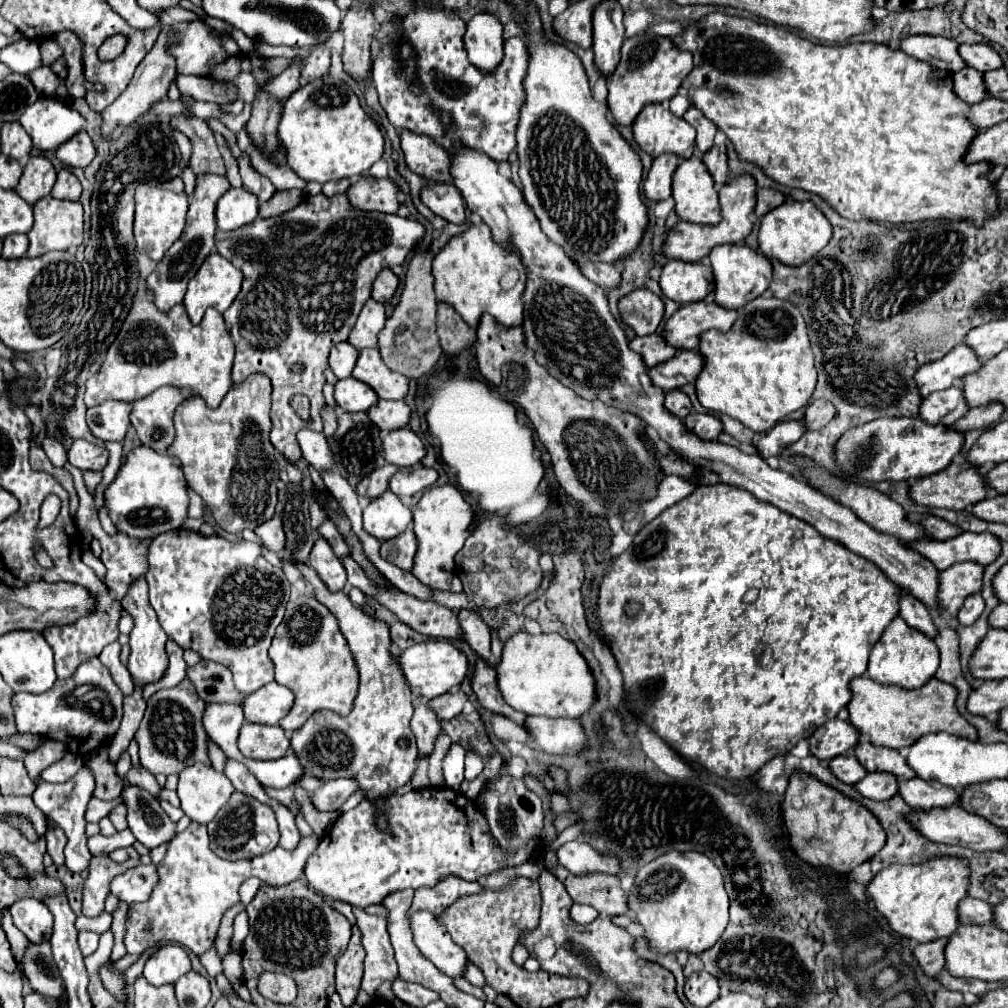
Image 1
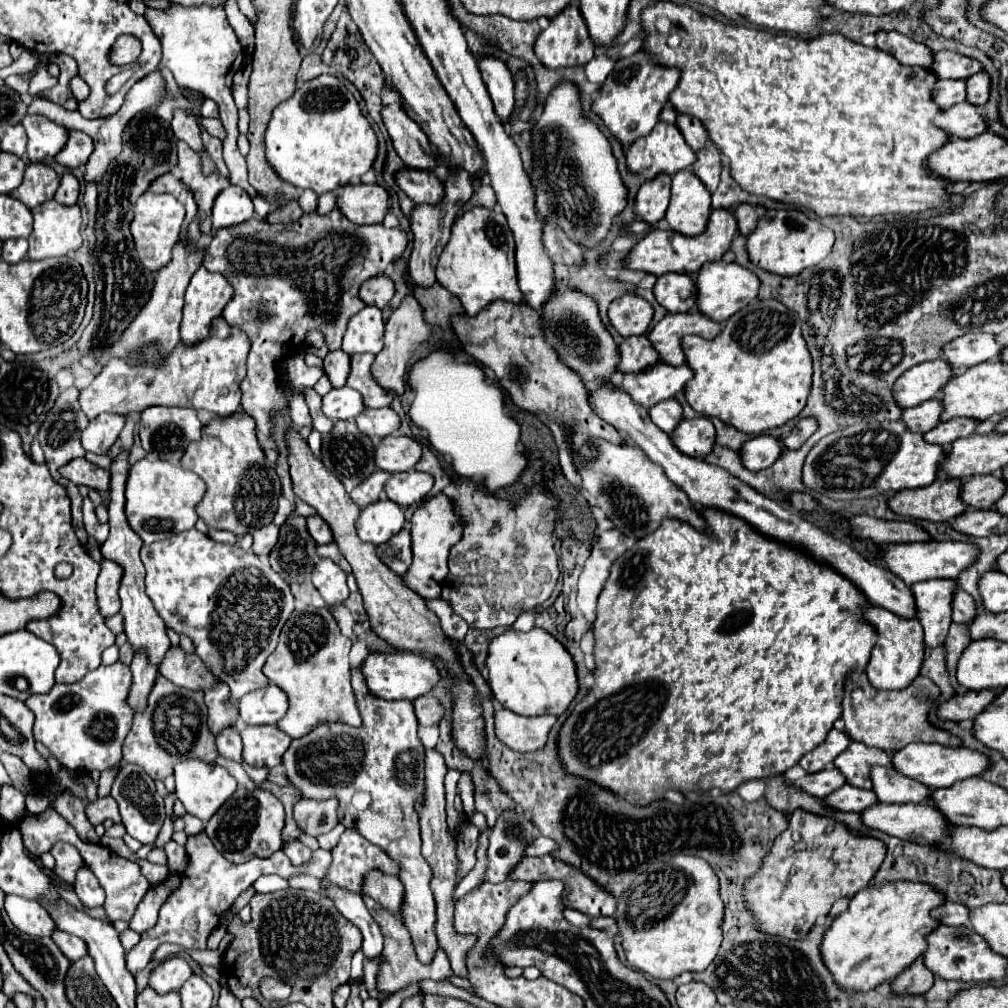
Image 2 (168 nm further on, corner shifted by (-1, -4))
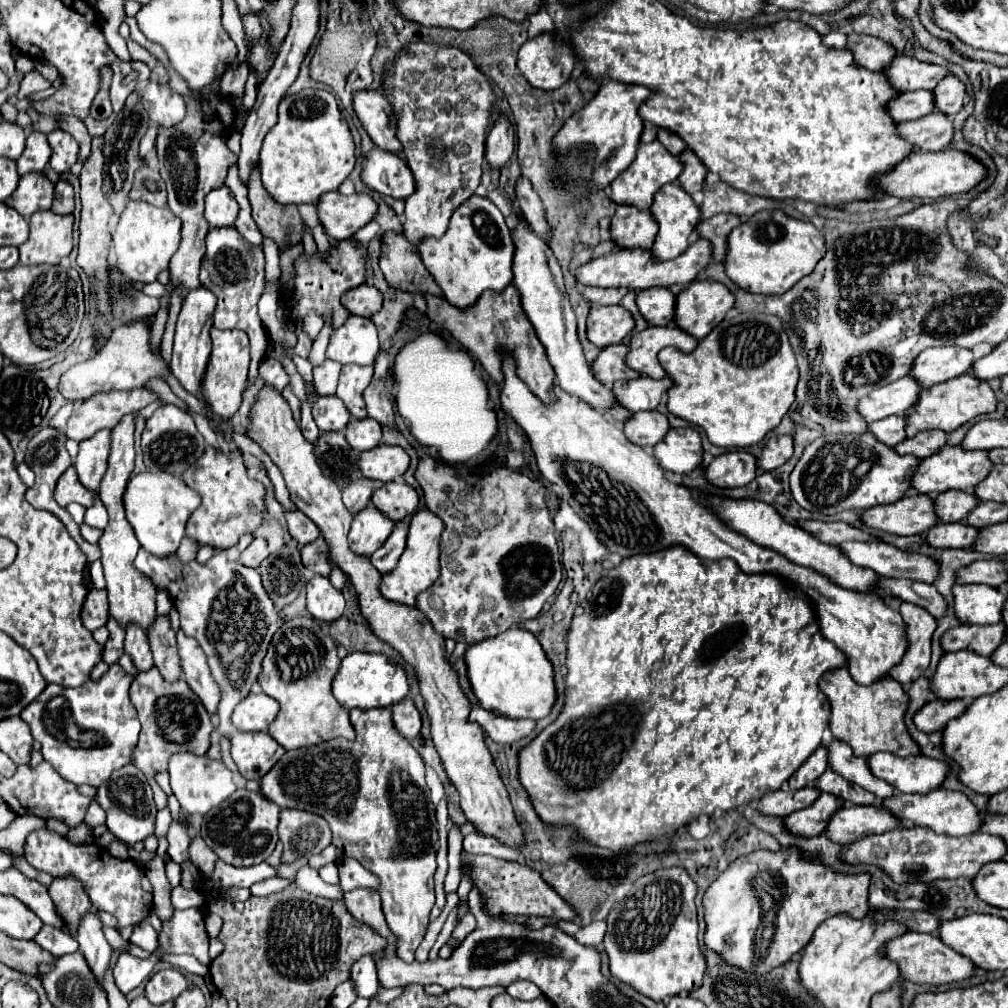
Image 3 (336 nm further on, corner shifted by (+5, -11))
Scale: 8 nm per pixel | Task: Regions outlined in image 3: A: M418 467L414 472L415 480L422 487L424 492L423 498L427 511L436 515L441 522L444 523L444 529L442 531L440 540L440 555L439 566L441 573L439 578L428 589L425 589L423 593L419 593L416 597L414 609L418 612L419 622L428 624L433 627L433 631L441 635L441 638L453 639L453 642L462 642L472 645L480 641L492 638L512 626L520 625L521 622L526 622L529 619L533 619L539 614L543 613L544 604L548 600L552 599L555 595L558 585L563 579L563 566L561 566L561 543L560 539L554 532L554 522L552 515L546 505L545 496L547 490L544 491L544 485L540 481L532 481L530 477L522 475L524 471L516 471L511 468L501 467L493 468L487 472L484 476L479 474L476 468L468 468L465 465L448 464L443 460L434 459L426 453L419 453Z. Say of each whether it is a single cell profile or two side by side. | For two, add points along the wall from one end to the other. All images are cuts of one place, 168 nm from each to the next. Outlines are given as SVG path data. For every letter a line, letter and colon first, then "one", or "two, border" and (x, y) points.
A: one

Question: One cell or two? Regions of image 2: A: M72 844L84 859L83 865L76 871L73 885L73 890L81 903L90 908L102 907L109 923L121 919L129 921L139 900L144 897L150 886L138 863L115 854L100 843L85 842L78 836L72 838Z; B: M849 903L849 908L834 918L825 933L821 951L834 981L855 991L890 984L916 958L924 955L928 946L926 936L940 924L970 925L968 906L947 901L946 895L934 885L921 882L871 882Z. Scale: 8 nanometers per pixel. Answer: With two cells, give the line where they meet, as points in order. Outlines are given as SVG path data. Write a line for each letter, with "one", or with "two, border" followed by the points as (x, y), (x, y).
A: two, border (85, 862), (104, 893), (101, 906)
B: two, border (947, 903), (938, 906), (931, 913), (941, 923)

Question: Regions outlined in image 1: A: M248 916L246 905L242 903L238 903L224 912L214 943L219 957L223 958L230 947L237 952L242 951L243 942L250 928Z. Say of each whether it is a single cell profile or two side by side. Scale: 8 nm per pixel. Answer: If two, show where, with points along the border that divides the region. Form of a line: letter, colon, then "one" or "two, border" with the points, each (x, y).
A: two, border (245, 911), (243, 909), (232, 920), (230, 946)

